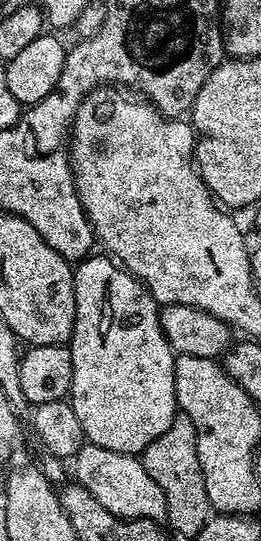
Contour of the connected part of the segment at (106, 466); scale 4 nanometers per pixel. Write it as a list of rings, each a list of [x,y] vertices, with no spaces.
[[[85,443],[78,451],[74,465],[75,484],[86,487],[86,491],[90,491],[90,495],[94,495],[94,499],[98,499],[98,503],[106,507],[106,511],[124,517],[127,521],[167,522],[166,495],[162,495],[158,483],[150,479],[150,474],[146,472],[143,460],[139,456]]]

